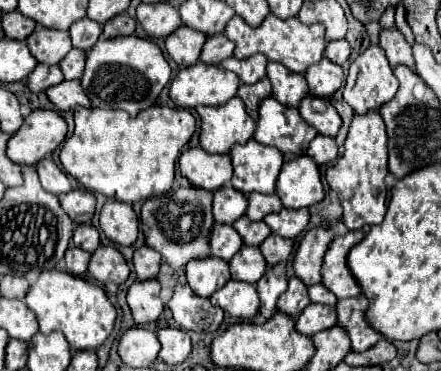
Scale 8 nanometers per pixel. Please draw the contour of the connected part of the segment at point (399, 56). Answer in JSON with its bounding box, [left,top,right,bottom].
[379,28,417,72]

